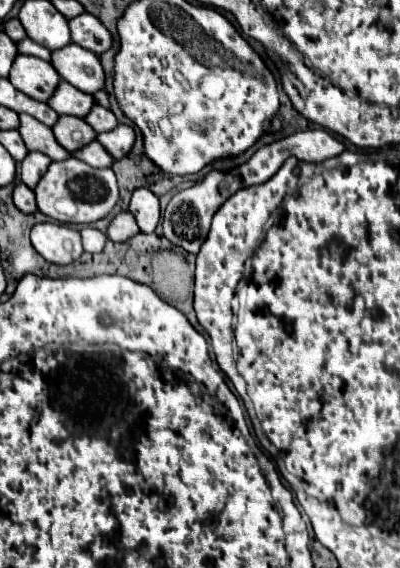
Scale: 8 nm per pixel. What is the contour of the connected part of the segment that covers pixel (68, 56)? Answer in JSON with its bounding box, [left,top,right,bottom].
[51,44,105,96]

